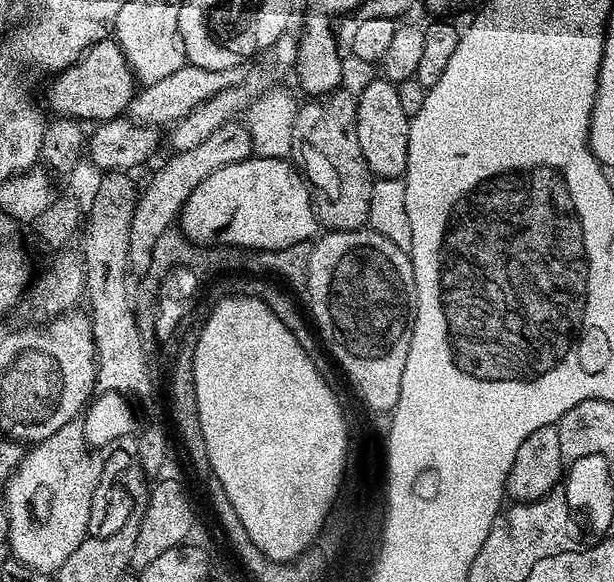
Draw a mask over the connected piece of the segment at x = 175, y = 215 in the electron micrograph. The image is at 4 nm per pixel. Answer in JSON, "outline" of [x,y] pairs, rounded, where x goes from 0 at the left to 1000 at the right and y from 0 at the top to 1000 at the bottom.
{"outline":[[[383,204],[366,208],[339,239],[329,246],[319,246],[319,253],[285,261],[283,271],[246,308],[238,318],[238,326],[230,326],[228,337],[218,347],[218,368],[215,369],[215,390],[208,404],[208,455],[225,473],[236,471],[238,460],[248,452],[248,431],[261,411],[279,392],[275,387],[292,378],[296,364],[296,351],[345,301],[345,294],[358,294],[358,287],[371,287],[378,280],[399,277],[412,265],[410,235],[406,232],[406,218],[399,206]]]}

